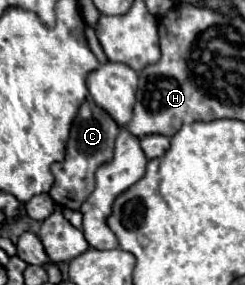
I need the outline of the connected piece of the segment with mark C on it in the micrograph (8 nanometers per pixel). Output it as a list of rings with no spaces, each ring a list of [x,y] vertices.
[[[87,98],[73,120],[71,136],[67,140],[65,160],[51,166],[55,184],[49,194],[57,204],[71,210],[79,210],[83,206],[85,198],[89,198],[89,194],[95,190],[95,172],[105,162],[109,162],[109,158],[113,158],[113,146],[115,146],[117,134],[119,134],[117,122],[113,122],[113,118],[105,114],[105,110],[101,110],[91,98]]]

